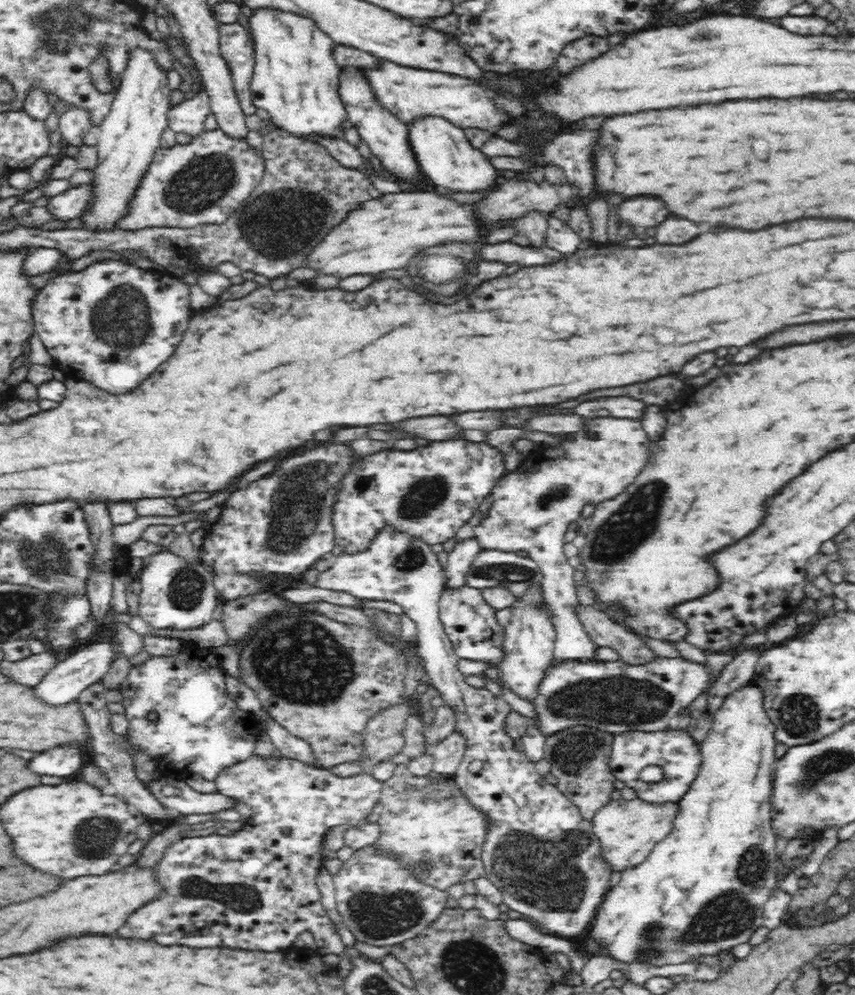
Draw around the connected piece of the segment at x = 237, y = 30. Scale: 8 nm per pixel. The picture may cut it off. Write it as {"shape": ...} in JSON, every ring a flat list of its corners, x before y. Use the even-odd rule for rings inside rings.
{"shape":[[243,21,232,24,220,23,219,44,221,56,225,59,233,85,245,115,255,113,252,102,252,80,255,68,255,53,249,29]]}

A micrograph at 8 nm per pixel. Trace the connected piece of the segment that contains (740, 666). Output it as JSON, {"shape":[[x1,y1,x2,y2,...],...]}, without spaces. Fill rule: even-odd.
{"shape":[[755,648,740,649,732,662,725,666,720,677,713,682,712,688,706,689,706,694,724,699,744,688,751,682,759,658]]}

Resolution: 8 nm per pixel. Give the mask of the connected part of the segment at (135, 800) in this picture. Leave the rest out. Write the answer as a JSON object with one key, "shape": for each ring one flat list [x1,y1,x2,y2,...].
{"shape":[[102,680,87,686,77,698,80,706,82,707,82,712,84,713,84,718,88,723,90,734,92,735,92,762,100,764,104,772,110,774,110,788,106,788,108,794,118,794,122,798,126,798,126,802,130,802,140,814,144,814,144,818,151,820,157,825,169,825,171,823,176,823,181,820,182,815,176,812,174,809,166,808,160,804,159,800,156,800,152,793,144,788,142,781,136,778,136,773,134,773,133,765,133,755,128,753,122,737,117,735,112,730,112,725,110,724,110,716,112,713,108,709,108,700,106,700,106,692,108,689,102,683]]}

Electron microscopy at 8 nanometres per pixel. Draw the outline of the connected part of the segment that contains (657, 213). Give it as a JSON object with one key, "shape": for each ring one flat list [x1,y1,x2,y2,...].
{"shape":[[642,194,626,200,620,206,620,216,626,222,626,226,642,226,648,228,650,224,660,224,670,216,670,210,666,202,652,194]]}

